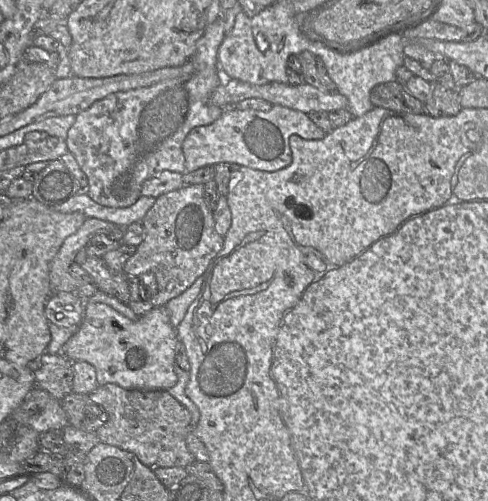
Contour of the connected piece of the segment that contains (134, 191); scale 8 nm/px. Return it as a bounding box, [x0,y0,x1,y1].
[66,16,225,207]

